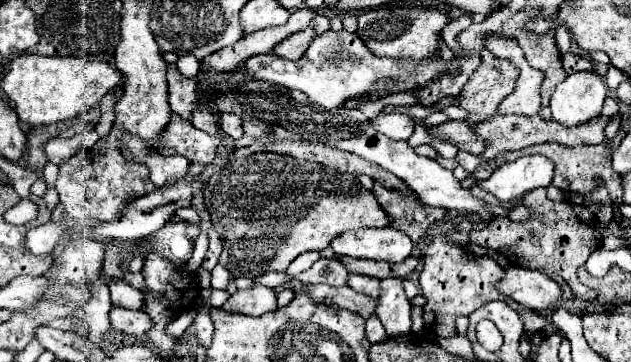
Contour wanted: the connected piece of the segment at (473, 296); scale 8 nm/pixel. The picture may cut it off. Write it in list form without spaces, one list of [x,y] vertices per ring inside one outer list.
[[[445,231],[435,233],[427,251],[423,253],[423,271],[419,275],[421,291],[427,297],[425,315],[423,315],[427,333],[431,333],[435,337],[453,337],[455,335],[455,319],[459,315],[471,315],[473,311],[477,311],[479,307],[483,307],[489,301],[505,301],[519,313],[519,317],[529,333],[541,331],[547,325],[547,317],[541,313],[529,311],[529,309],[521,307],[517,301],[501,295],[495,287],[495,281],[501,279],[501,275],[503,275],[503,269],[497,265],[495,259],[473,255],[467,247],[449,243]]]

